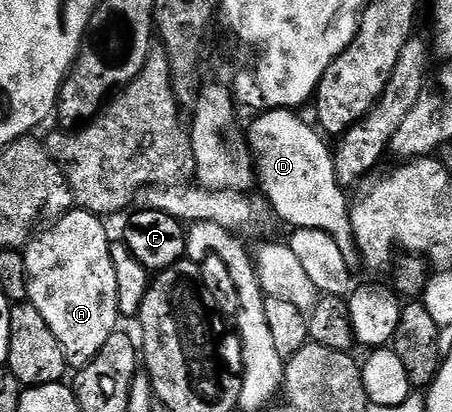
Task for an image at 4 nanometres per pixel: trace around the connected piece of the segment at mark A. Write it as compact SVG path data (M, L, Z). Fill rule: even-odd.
M70 210L41 230L46 232L38 231L23 249L29 287L28 303L39 310L39 314L43 314L43 322L51 326L51 334L55 334L63 350L66 365L73 370L86 368L97 357L107 338L113 336L113 323L121 316L119 281L115 279L115 262L111 262L111 239L105 224L102 217L91 212Z

